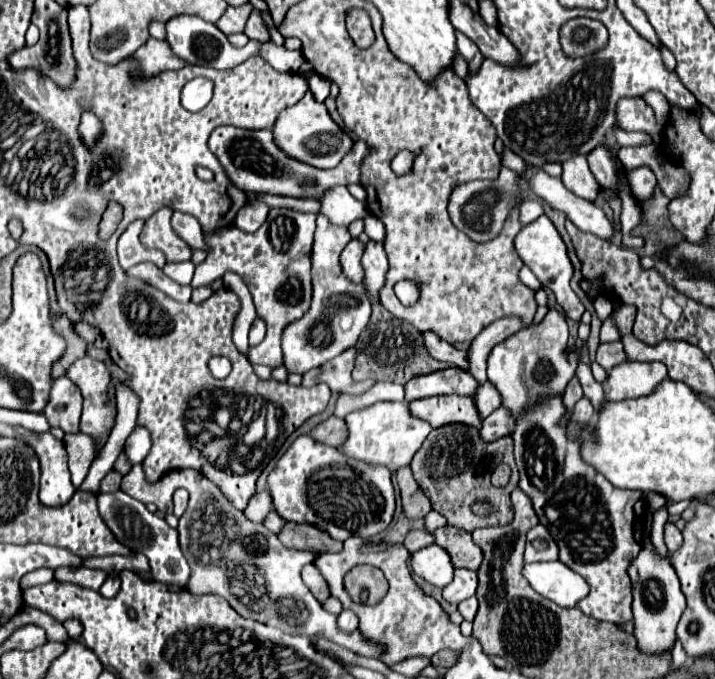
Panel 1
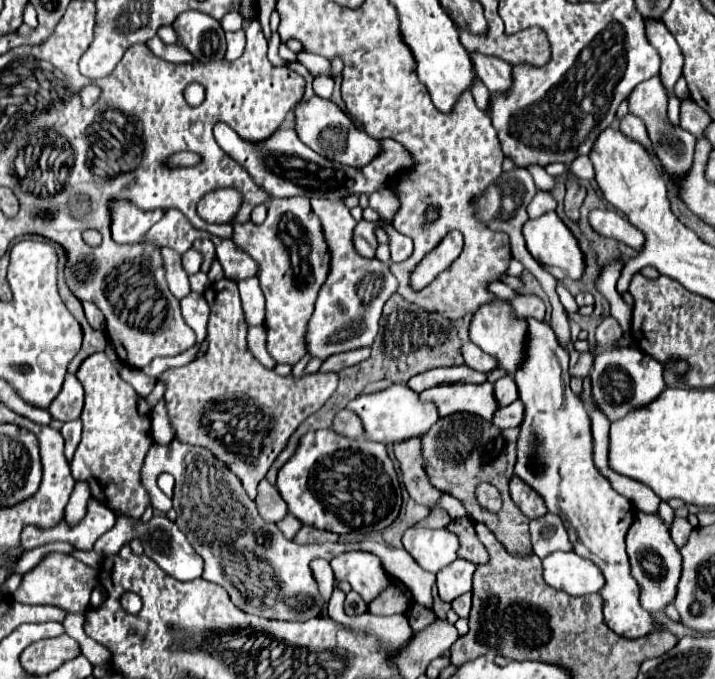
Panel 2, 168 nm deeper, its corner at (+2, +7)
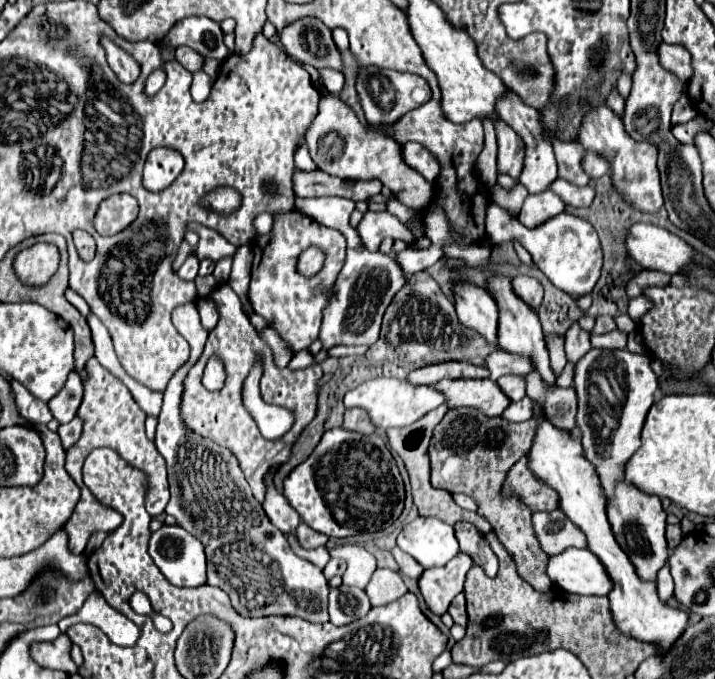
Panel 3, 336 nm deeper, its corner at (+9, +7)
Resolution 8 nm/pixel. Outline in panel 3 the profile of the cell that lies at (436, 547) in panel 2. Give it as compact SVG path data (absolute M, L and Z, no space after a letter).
M418 517L408 523L398 539L398 547L412 555L424 569L442 567L458 553L454 527L432 517Z

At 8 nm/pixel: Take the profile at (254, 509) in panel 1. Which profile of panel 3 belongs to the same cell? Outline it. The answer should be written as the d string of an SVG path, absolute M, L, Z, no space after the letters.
M272 475L266 477L266 497L262 501L262 507L264 507L266 515L268 515L268 519L282 533L290 533L290 531L294 531L300 525L298 513L290 507L290 503L286 501L286 497L276 491L276 487L272 483Z

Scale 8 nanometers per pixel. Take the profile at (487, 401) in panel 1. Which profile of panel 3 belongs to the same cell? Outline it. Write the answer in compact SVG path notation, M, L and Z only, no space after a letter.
M504 375L504 377L500 377L496 383L500 385L500 389L504 391L504 395L506 395L510 401L520 401L520 399L526 395L526 391L524 391L526 385L524 385L522 375Z

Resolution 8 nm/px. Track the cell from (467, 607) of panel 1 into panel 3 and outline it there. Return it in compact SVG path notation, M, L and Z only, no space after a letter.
M460 593L460 595L456 595L456 597L454 597L454 601L450 603L450 609L448 609L448 613L452 615L452 619L454 619L454 623L456 623L456 625L462 625L462 627L466 627L466 621L468 621L468 617L466 617L464 593Z

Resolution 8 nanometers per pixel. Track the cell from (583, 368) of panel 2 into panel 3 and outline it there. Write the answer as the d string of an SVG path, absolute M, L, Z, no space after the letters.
M572 325L566 335L566 357L568 357L568 363L578 363L580 357L590 351L590 333L582 331L580 325Z

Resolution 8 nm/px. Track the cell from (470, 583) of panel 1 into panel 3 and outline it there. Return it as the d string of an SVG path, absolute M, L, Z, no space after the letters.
M458 553L452 561L448 561L444 567L426 569L418 581L422 597L428 605L428 609L436 615L444 615L450 601L462 593L464 589L464 577L472 567L472 559L464 553Z

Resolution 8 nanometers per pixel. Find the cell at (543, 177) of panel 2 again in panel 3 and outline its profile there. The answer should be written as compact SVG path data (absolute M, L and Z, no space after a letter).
M556 179L550 185L550 191L556 193L564 203L572 205L572 207L588 207L594 199L594 189L592 187L576 187L564 179Z

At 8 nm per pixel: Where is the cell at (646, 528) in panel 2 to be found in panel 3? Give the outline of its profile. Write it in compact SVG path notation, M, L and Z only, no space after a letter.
M590 349L576 363L574 389L578 393L576 427L582 433L586 457L596 467L600 485L608 497L606 509L614 537L620 547L626 549L638 577L642 581L656 581L658 571L666 565L670 555L664 537L666 513L658 497L642 493L636 485L626 483L622 477L622 465L640 445L640 429L654 403L654 393L658 391L658 377L650 367L650 357L628 349Z

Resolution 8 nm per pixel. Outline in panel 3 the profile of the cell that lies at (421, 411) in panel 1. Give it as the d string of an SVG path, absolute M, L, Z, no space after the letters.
M442 379L434 385L446 397L448 409L474 407L486 417L498 417L510 399L490 379Z

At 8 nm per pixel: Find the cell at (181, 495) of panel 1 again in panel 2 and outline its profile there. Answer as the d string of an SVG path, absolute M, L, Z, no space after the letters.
M162 473L157 480L157 484L159 488L165 493L168 497L173 497L173 489L174 489L174 478L172 475L168 473Z

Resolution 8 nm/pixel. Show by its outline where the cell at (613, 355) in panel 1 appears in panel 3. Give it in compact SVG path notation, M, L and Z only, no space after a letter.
M604 315L604 317L598 317L596 319L596 325L594 325L594 331L592 333L610 333L616 329L616 323L610 315Z

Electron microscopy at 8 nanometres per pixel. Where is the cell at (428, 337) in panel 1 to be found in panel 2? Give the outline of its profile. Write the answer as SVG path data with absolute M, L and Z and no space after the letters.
M471 341L463 345L461 349L463 357L465 357L465 363L477 371L483 371L483 373L489 373L493 369L497 369L497 359L489 357L489 353L481 351L477 345L473 345Z

